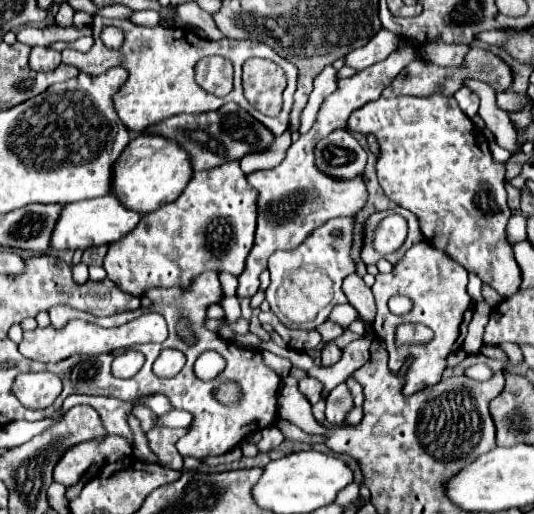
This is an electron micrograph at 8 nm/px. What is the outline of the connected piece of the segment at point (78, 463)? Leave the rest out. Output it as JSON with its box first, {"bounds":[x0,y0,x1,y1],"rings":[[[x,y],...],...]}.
{"bounds":[53,440,105,486],"rings":[[[97,440],[81,442],[79,446],[71,446],[71,450],[67,450],[67,454],[63,454],[63,458],[59,458],[53,480],[61,482],[65,486],[73,486],[75,482],[79,482],[81,474],[93,462],[97,462],[99,466],[105,464],[105,440],[103,442],[97,442]]]}

